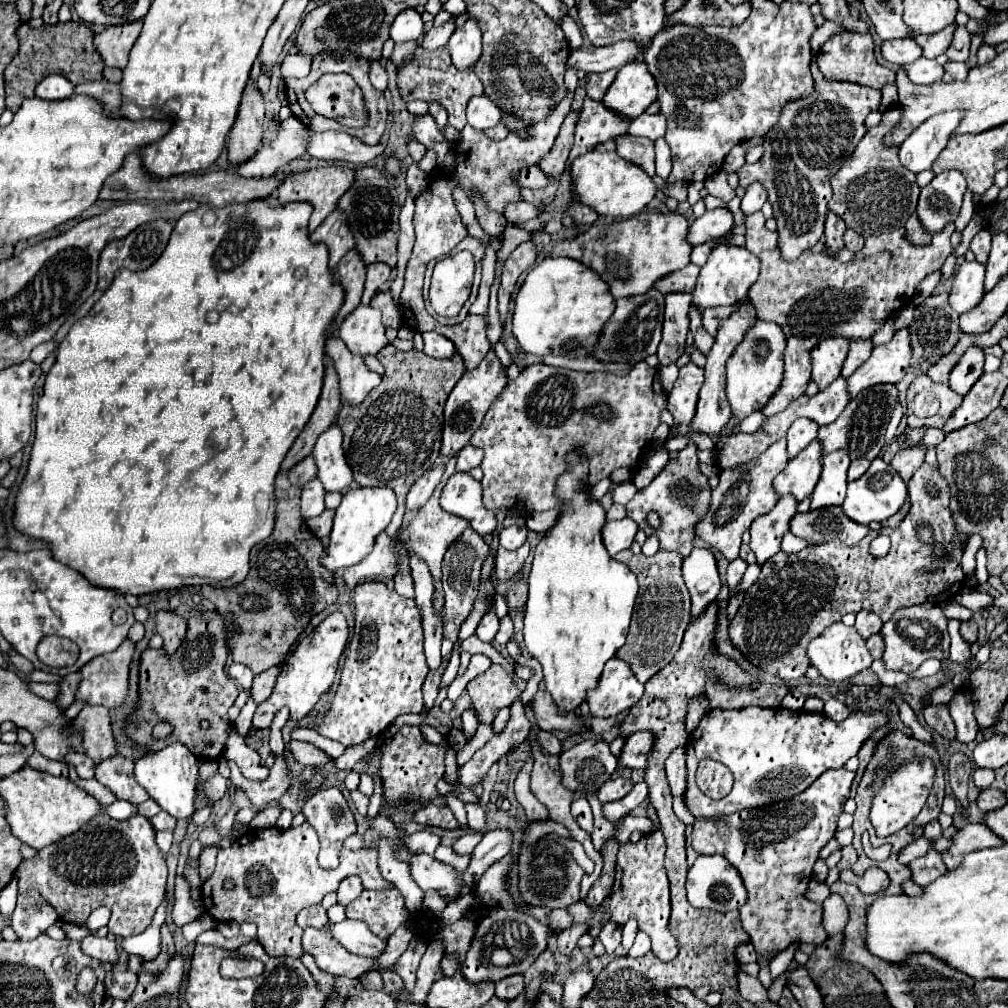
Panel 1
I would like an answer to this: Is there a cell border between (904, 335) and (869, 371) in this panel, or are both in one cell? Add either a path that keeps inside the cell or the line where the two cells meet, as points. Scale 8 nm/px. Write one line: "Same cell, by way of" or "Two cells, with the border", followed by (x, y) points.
Same cell, by way of (899, 355)

